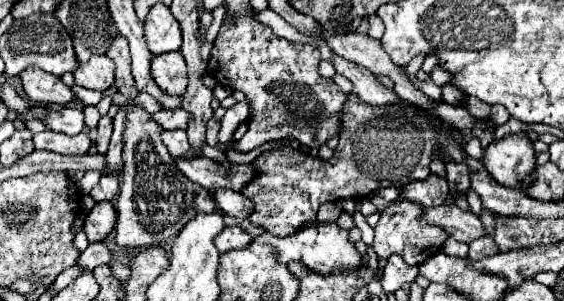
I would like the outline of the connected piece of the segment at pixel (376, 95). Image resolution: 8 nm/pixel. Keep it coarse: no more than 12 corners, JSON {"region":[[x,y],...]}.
{"region":[[339,55],[331,63],[363,103],[399,103],[369,69]]}

